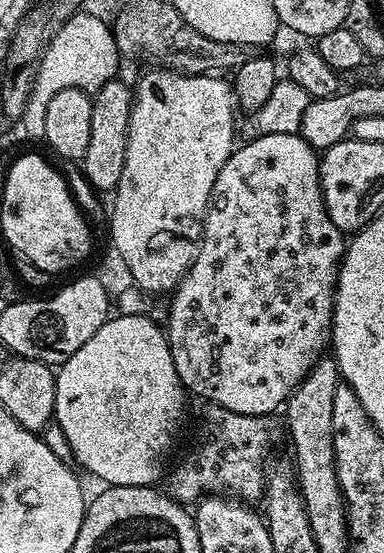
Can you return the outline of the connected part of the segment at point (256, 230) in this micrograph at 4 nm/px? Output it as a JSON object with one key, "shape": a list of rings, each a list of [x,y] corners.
{"shape":[[[298,132],[296,134],[273,135],[260,133],[252,142],[247,142],[240,145],[238,148],[231,151],[229,160],[225,160],[225,164],[221,168],[221,172],[217,172],[217,184],[213,184],[213,192],[211,193],[211,205],[207,208],[207,218],[203,222],[203,240],[199,243],[199,251],[197,252],[197,260],[193,260],[193,264],[189,268],[186,276],[179,281],[173,293],[170,295],[171,311],[167,314],[167,322],[165,321],[165,333],[167,342],[171,345],[173,352],[173,364],[177,368],[177,376],[181,376],[184,387],[192,395],[195,394],[199,398],[204,398],[204,403],[214,404],[221,408],[229,408],[229,412],[241,412],[245,416],[260,416],[274,415],[274,410],[284,405],[287,399],[290,398],[294,390],[299,387],[299,381],[307,375],[308,370],[315,365],[316,361],[324,357],[325,351],[329,346],[331,337],[331,314],[335,311],[335,280],[337,277],[337,267],[342,259],[345,249],[345,234],[337,228],[337,224],[333,224],[333,220],[329,216],[329,212],[325,208],[325,200],[323,199],[323,189],[321,188],[321,180],[319,179],[319,159],[320,155],[317,150],[307,143],[306,139]]]}

